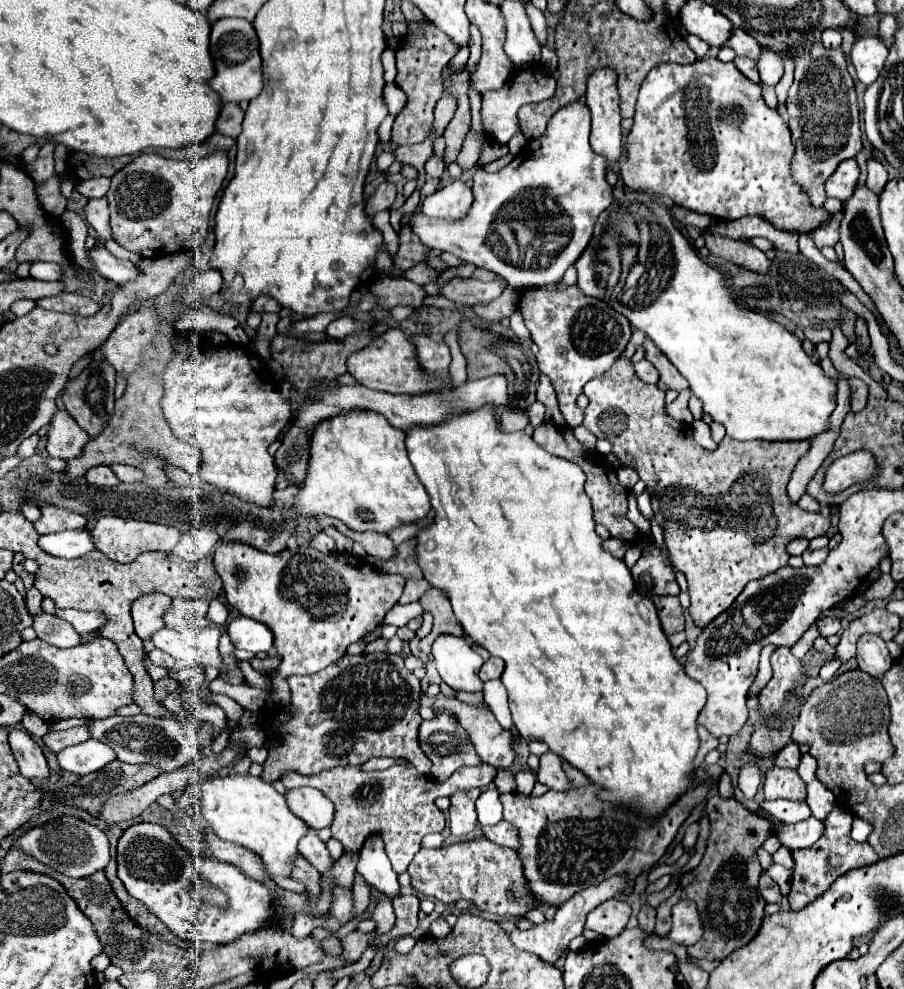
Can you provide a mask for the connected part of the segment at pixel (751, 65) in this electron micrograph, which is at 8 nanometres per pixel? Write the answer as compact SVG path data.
M737 56L737 58L733 60L733 64L735 64L735 66L739 68L739 72L741 72L741 74L745 74L749 80L759 82L759 70L757 70L755 60L745 58L745 56Z

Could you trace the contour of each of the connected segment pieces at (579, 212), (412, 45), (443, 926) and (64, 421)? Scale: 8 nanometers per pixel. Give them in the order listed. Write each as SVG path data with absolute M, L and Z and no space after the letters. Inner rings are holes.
M579 102L561 108L549 120L545 134L529 142L533 150L529 158L515 158L493 174L483 168L475 172L475 202L465 218L439 220L415 212L413 232L425 246L451 252L467 264L485 268L505 278L513 288L559 284L565 270L587 248L599 214L613 202L613 188L605 180L607 160L589 146L589 118L589 110ZM505 224L511 228L507 234ZM507 240L523 250L505 250Z
M433 24L427 26L423 36L407 34L401 48L397 50L397 86L407 94L407 104L401 110L401 114L395 118L391 140L397 144L417 144L423 142L431 128L433 128L433 110L439 98L443 98L443 82L441 82L441 70L453 60L457 54L457 46L453 40L449 40L447 34L443 34Z
M437 918L433 924L431 924L431 934L435 938L441 938L441 936L447 936L451 932L451 926L447 924L445 918Z
M57 408L49 422L49 432L47 432L49 456L71 460L79 456L79 452L83 452L87 440L89 440L87 432L75 422L75 418L71 418L67 410Z

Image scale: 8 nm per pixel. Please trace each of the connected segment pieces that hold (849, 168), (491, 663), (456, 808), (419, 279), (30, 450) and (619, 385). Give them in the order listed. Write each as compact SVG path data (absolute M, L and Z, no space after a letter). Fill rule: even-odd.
M849 158L849 160L843 160L839 164L839 168L833 172L833 176L827 180L825 184L825 190L827 190L827 196L833 196L833 198L839 198L839 200L849 200L857 182L859 182L859 166L857 166L857 160L855 158Z
M491 656L491 658L481 666L479 678L481 678L483 682L487 682L487 680L501 678L501 674L503 674L503 660L501 660L501 658L493 658L493 656Z
M471 788L465 792L451 794L449 806L449 820L451 820L451 834L463 836L477 828L477 810L475 800L479 798L481 788Z
M421 262L421 264L417 264L415 268L409 268L407 272L403 272L403 274L401 274L401 278L407 278L407 280L417 282L417 284L433 282L433 280L437 280L437 276L439 276L439 272L435 272L435 270L427 268L423 262Z
M37 434L25 438L25 440L19 444L19 448L17 448L17 456L19 456L21 460L33 456L33 454L35 454L35 448L37 448L37 442L39 442L39 436L37 436Z
M619 358L607 372L603 372L601 376L595 376L593 380L589 380L585 384L585 396L589 398L589 406L585 408L585 420L583 420L583 426L587 430L591 430L597 438L607 438L611 444L613 444L613 452L619 456L621 464L623 466L631 466L639 472L639 478L647 482L647 490L653 492L653 494L661 494L661 522L659 526L663 528L663 534L665 534L665 544L671 552L671 560L673 560L673 566L677 570L681 570L687 578L687 584L689 584L689 596L691 596L691 606L689 606L689 614L693 618L693 622L699 626L699 628L705 628L711 620L715 620L721 612L725 612L733 602L735 598L743 592L745 584L755 580L755 578L763 578L775 570L779 570L781 566L787 564L787 544L795 538L815 538L815 536L821 536L827 532L827 528L831 526L831 516L824 518L821 514L813 514L813 512L805 512L801 510L795 502L787 500L787 482L791 478L791 472L797 464L797 460L809 450L809 440L801 440L801 442L761 442L761 440L755 440L755 442L739 442L739 440L733 440L729 436L725 436L719 444L717 450L709 452L705 448L701 448L695 438L691 436L689 440L689 424L683 424L683 422L677 422L673 418L669 418L665 414L665 392L659 390L657 386L651 386L651 384L645 384L643 380L639 380L633 372L633 362L627 360L627 358Z

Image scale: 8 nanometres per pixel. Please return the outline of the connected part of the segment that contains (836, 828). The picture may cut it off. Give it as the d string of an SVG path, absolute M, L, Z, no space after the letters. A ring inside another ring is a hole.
M833 808L825 820L825 832L817 840L817 844L811 848L805 848L805 850L793 850L795 872L793 872L793 880L791 880L791 892L789 892L791 910L803 910L845 872L849 872L853 868L861 868L861 866L871 866L879 860L877 852L869 846L869 842L859 844L859 842L851 840L851 818L853 816L843 812L841 808Z

